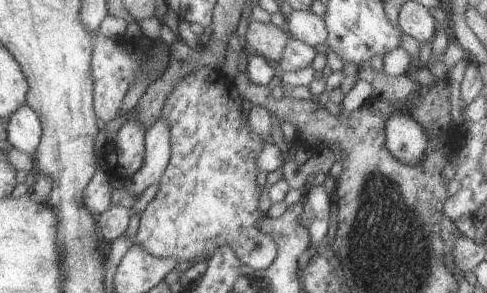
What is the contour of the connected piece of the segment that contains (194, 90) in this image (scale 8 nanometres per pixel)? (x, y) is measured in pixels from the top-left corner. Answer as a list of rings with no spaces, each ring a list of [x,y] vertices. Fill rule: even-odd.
[[[198,65],[195,69],[188,71],[181,79],[178,79],[174,83],[170,92],[167,92],[161,106],[161,118],[167,122],[171,158],[157,182],[155,196],[148,202],[140,214],[139,227],[132,241],[144,247],[152,256],[158,258],[173,258],[175,261],[186,261],[193,265],[196,261],[210,258],[218,247],[228,245],[232,249],[233,254],[236,254],[235,258],[238,258],[240,263],[249,266],[251,269],[258,271],[264,270],[275,259],[277,246],[274,239],[259,229],[259,221],[263,219],[263,215],[260,213],[260,210],[258,210],[258,200],[261,190],[258,189],[258,184],[256,184],[256,175],[259,173],[256,159],[266,142],[249,127],[247,119],[242,116],[242,99],[234,86],[233,78],[229,77],[224,71],[219,70],[219,68],[212,68],[208,65]]]

